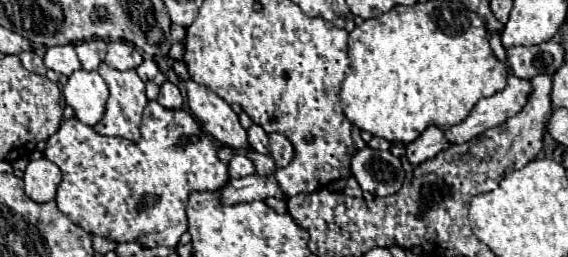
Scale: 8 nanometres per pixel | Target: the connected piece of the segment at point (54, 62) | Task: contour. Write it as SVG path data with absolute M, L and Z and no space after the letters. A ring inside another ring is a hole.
M65 45L65 47L49 47L45 51L43 63L47 69L53 69L59 75L71 75L73 71L81 69L81 63L77 59L75 47L73 45Z

